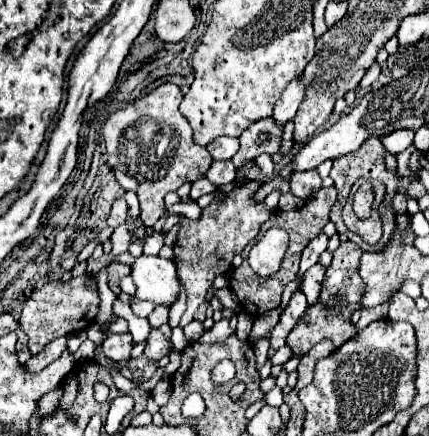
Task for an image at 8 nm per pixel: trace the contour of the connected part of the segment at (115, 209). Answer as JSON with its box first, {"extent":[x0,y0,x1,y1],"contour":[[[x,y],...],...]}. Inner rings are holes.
{"extent":[108,198,128,228],"contour":[[[118,198],[114,204],[112,204],[112,212],[108,216],[108,226],[116,228],[120,224],[124,224],[128,218],[128,204],[124,198]]]}

